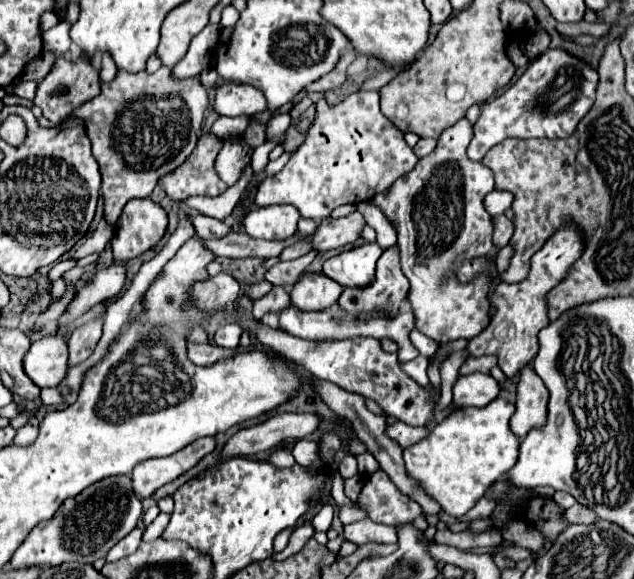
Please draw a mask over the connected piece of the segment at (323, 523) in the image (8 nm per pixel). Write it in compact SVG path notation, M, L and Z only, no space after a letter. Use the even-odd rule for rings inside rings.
M324 504L320 508L320 512L312 518L312 526L316 532L326 532L332 524L332 518L334 518L334 508L330 504Z

